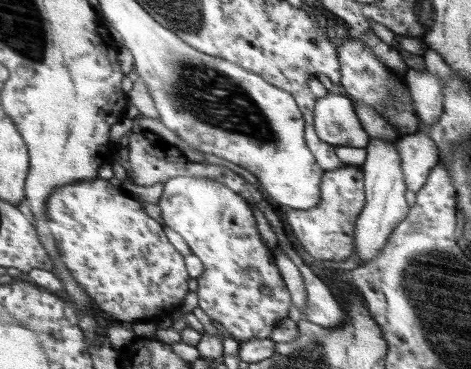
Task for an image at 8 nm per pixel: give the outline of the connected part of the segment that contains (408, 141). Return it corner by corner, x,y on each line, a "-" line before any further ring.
417,131
396,141
407,190
418,192
439,161
439,150
430,135

